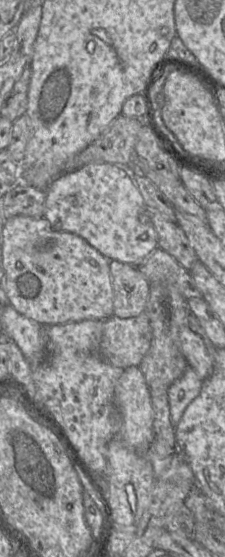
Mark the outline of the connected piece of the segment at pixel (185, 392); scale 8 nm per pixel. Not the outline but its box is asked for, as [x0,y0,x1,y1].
[168,366,203,427]

